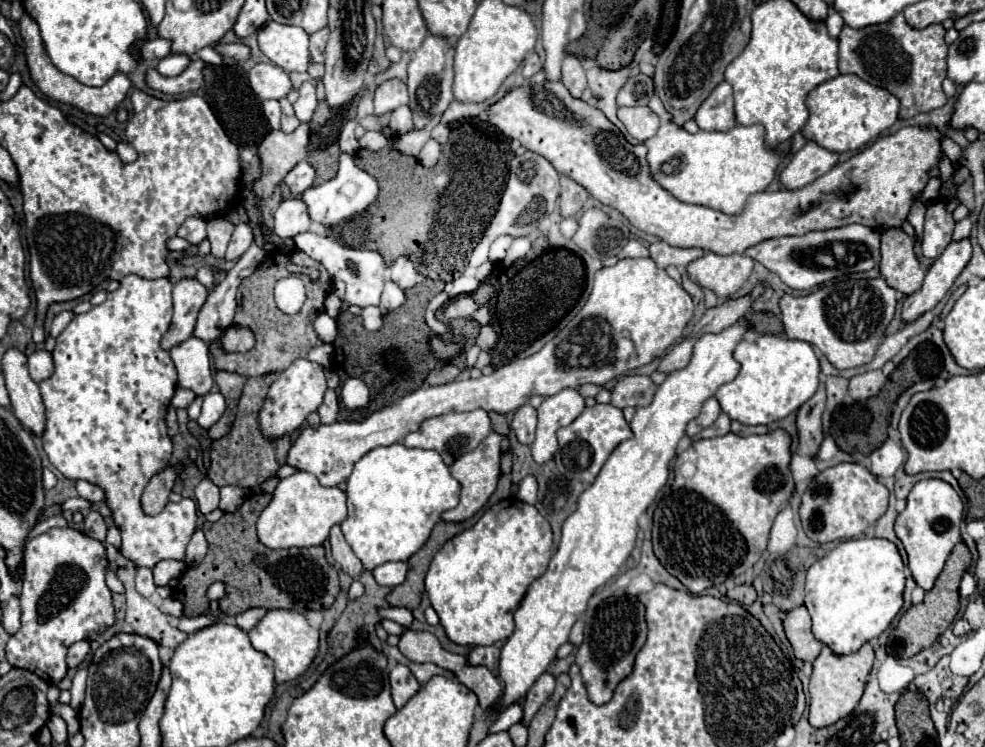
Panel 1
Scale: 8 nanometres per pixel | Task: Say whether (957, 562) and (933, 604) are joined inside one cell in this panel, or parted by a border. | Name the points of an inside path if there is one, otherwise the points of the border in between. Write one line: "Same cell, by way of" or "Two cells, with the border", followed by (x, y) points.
Same cell, by way of (942, 584)

